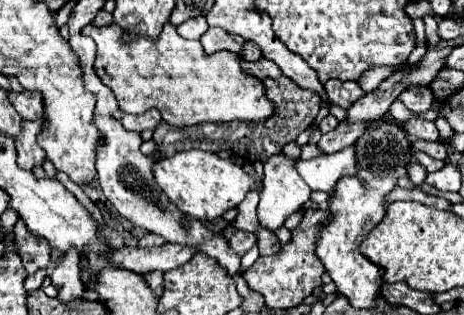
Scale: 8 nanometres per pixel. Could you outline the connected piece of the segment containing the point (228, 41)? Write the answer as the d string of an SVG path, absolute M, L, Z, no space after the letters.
M209 28L203 36L201 36L201 44L203 48L213 54L213 52L219 52L219 50L235 50L235 52L241 52L243 47L237 44L233 40L231 34L227 34L227 30L223 28Z

